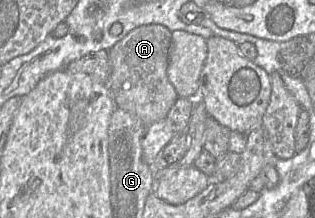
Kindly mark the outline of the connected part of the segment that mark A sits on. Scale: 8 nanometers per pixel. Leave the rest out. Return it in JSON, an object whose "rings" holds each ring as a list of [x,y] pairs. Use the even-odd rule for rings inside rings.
{"rings":[[[161,24],[132,29],[109,50],[111,73],[109,90],[116,107],[137,116],[146,126],[166,118],[178,98],[167,77],[172,32]]]}

